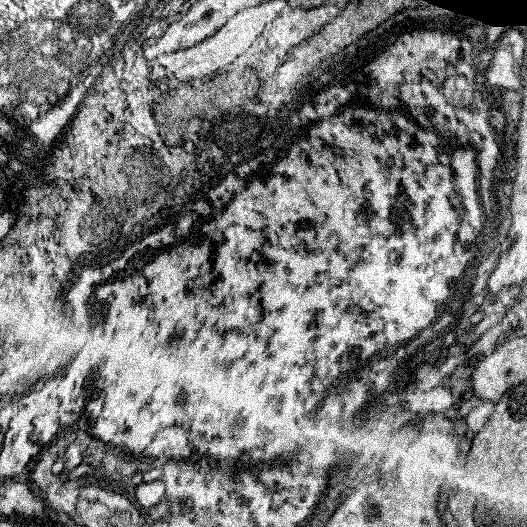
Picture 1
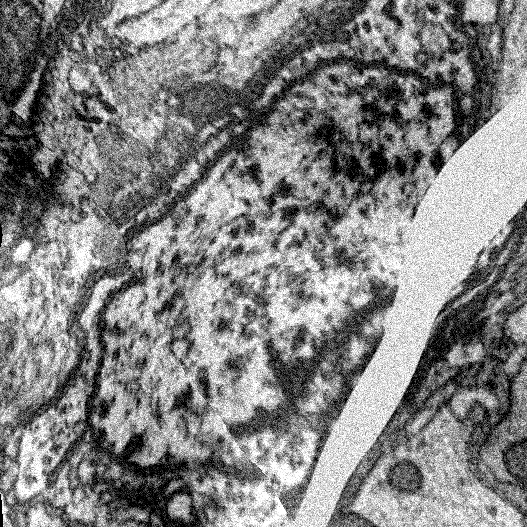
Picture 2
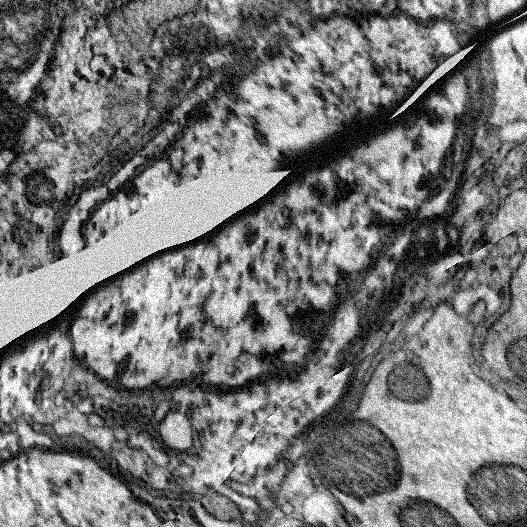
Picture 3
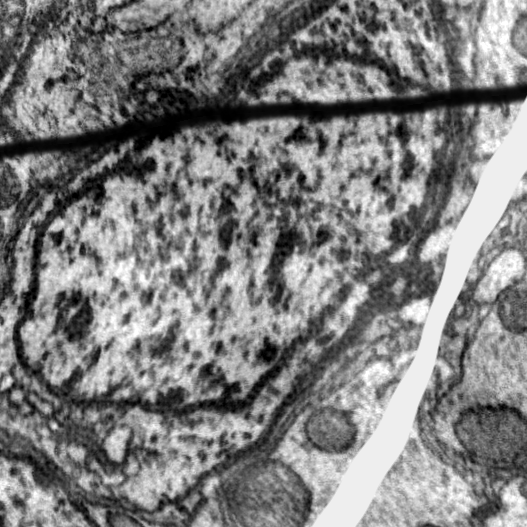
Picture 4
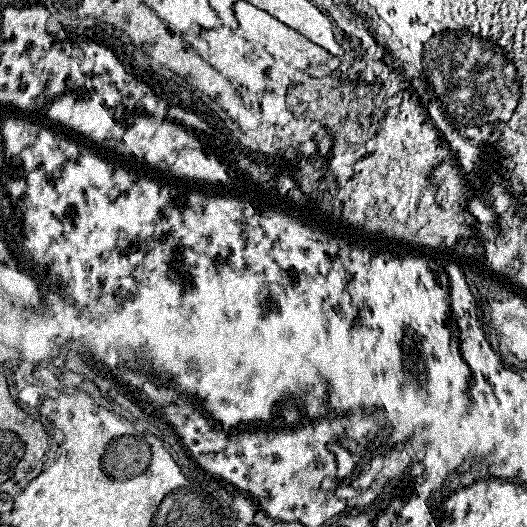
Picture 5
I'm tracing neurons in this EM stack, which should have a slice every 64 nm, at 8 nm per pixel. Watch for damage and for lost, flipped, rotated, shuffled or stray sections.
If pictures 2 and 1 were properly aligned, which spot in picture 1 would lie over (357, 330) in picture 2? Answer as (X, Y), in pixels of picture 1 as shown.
(360, 384)

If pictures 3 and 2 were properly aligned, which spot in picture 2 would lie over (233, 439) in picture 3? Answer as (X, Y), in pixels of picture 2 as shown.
(244, 526)

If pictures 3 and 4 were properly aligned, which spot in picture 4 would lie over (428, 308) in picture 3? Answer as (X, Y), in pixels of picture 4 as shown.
(360, 363)

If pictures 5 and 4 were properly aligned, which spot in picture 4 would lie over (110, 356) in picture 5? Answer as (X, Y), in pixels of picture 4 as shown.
(342, 327)

